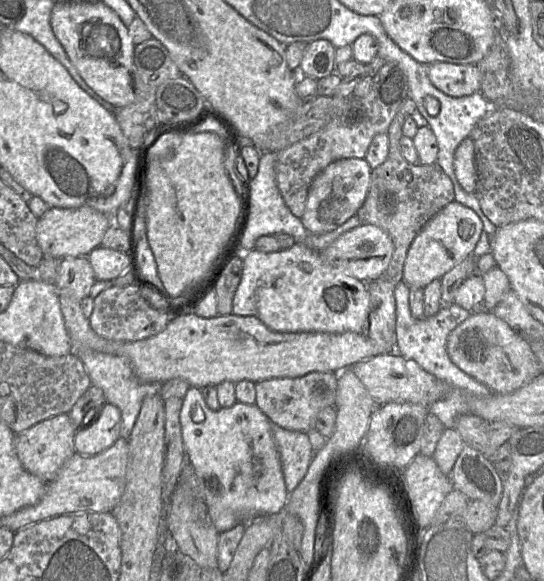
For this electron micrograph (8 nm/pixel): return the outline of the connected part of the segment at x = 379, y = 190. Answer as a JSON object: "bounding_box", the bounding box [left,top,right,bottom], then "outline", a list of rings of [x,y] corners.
{"bounding_box":[356,111,455,287],"outline":[[[398,111],[389,125],[387,159],[380,166],[372,169],[368,195],[356,213],[360,224],[381,228],[393,241],[394,251],[390,263],[384,273],[377,278],[390,283],[393,287],[403,280],[404,263],[414,238],[441,209],[455,198],[451,179],[437,163],[427,166],[414,165],[404,159],[400,149],[400,139],[403,135],[402,126],[405,119],[406,116]]]}

